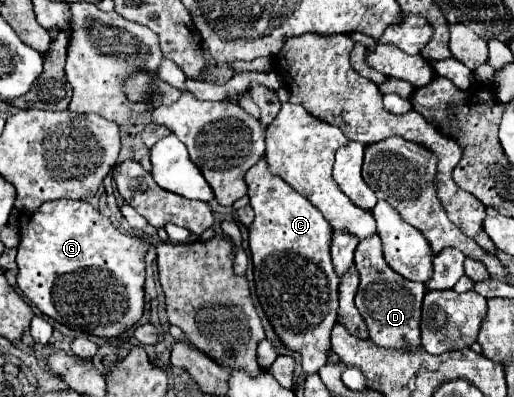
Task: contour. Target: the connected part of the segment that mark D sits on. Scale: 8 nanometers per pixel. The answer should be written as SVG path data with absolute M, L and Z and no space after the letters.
M378 236L370 240L362 240L354 254L356 270L360 274L360 286L356 292L356 308L368 326L370 340L376 346L388 350L414 350L420 348L420 314L422 314L422 298L426 286L422 282L406 280L388 268L382 256L382 244Z

